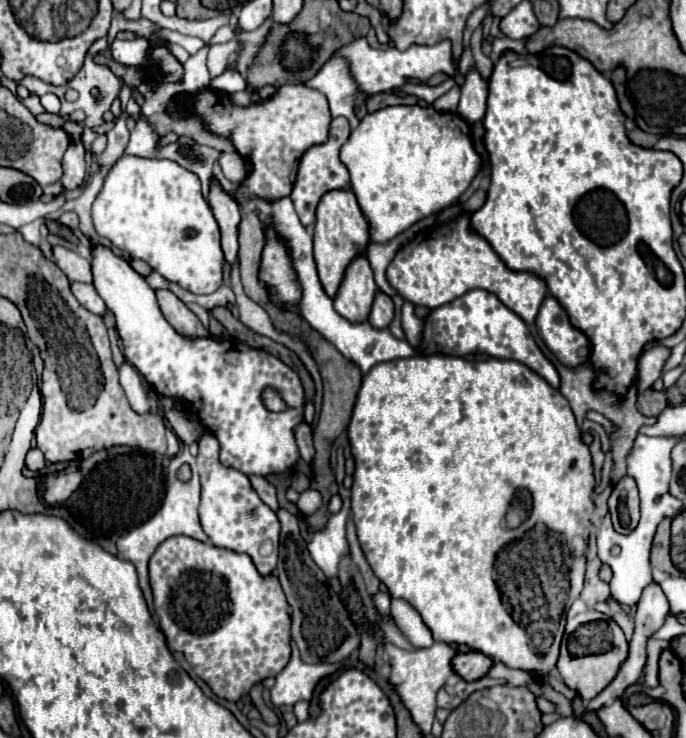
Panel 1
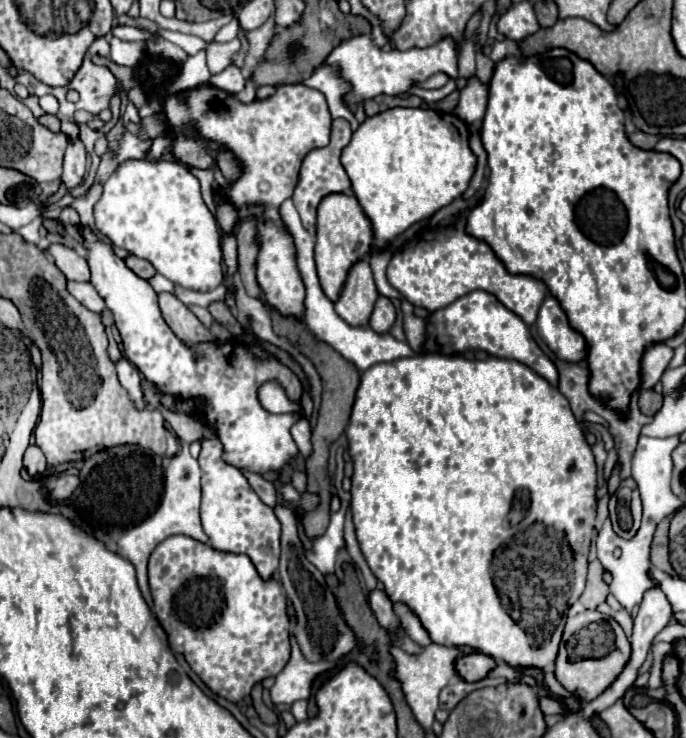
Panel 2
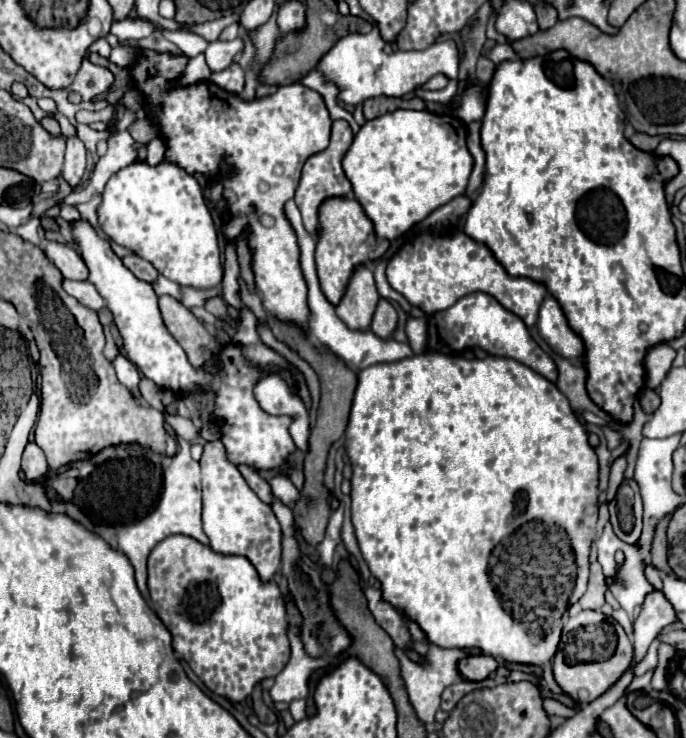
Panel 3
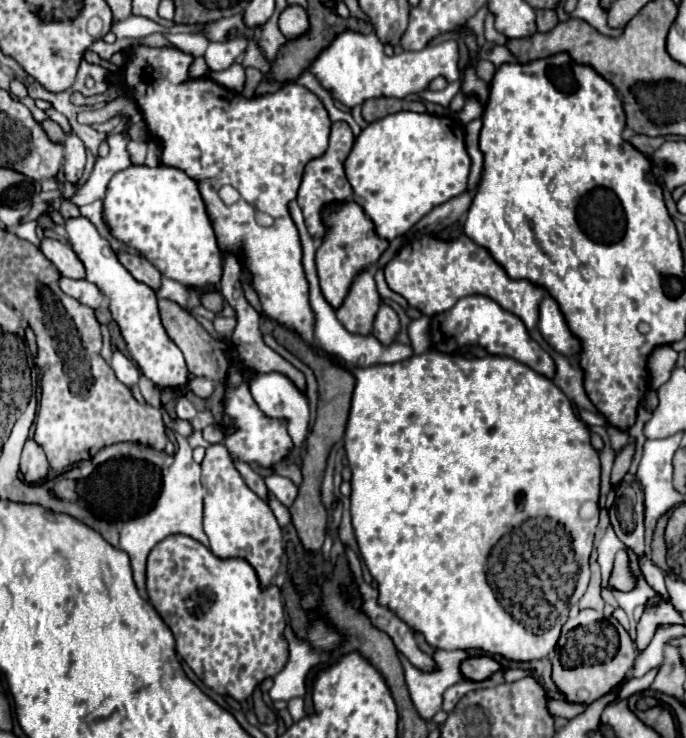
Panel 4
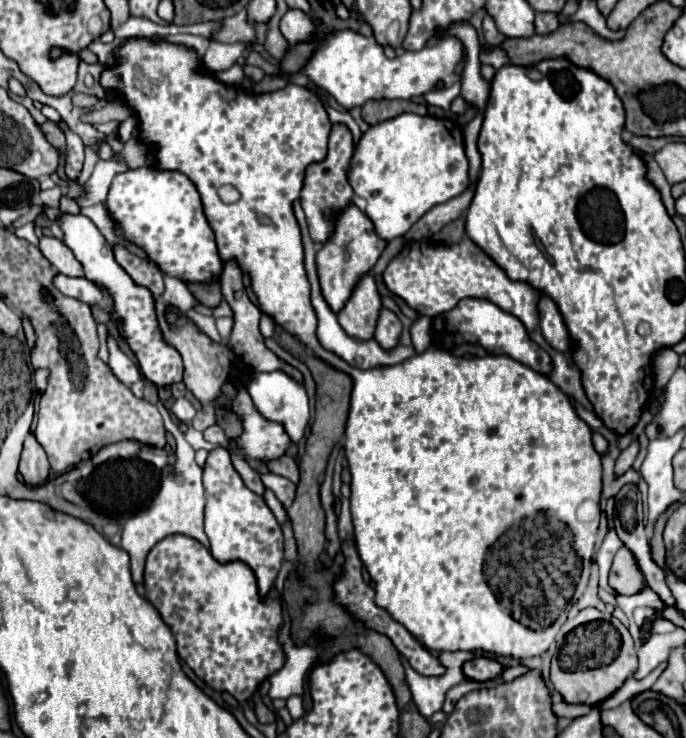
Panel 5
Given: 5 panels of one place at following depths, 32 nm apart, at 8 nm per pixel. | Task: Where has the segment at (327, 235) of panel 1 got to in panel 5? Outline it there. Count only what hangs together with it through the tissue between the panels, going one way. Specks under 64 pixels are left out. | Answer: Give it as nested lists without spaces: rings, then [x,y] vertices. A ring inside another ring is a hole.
[[[350,204],[336,218],[336,228],[334,228],[332,238],[320,248],[320,252],[316,256],[320,288],[322,288],[322,294],[328,302],[328,306],[332,308],[332,312],[338,314],[344,308],[344,304],[352,296],[356,284],[362,280],[362,276],[366,276],[374,268],[384,246],[386,246],[386,242],[382,238],[378,238],[378,234],[374,232],[372,220],[364,212],[360,212],[354,204]]]

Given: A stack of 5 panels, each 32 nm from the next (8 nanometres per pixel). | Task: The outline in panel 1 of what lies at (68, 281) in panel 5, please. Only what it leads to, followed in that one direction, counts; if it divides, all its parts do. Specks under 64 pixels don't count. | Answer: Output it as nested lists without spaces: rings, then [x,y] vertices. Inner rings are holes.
[[[72,282],[72,284],[70,284],[70,290],[72,290],[72,294],[76,296],[76,300],[78,300],[84,308],[88,308],[90,312],[94,312],[94,314],[98,314],[98,316],[102,316],[102,314],[106,312],[106,304],[104,304],[104,300],[98,296],[98,292],[96,292],[96,288],[94,288],[92,284]]]

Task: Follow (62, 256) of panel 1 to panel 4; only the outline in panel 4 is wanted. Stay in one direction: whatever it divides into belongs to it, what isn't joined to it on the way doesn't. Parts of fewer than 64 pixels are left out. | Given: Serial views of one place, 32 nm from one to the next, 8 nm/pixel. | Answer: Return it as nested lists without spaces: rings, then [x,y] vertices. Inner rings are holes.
[[[44,238],[40,244],[42,254],[58,268],[58,272],[66,278],[84,278],[84,264],[78,260],[78,256],[74,254],[74,250],[60,242],[60,240],[52,240],[52,238]]]

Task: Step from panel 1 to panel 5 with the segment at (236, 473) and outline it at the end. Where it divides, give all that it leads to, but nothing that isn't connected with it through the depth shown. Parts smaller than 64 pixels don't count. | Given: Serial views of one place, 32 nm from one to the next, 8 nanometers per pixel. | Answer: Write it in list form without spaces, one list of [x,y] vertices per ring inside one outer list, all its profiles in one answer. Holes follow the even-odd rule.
[[[218,448],[210,452],[204,468],[204,488],[206,488],[206,514],[204,528],[210,538],[210,552],[220,562],[244,562],[256,576],[260,598],[266,600],[278,576],[282,556],[284,556],[284,536],[278,520],[266,506],[264,498],[254,494],[244,486],[240,474],[234,470],[228,450]]]

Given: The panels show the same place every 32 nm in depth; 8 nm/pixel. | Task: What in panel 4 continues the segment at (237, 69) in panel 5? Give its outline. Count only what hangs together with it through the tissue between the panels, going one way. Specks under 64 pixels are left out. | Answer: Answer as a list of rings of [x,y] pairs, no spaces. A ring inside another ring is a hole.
[[[232,64],[230,68],[222,72],[210,72],[210,78],[218,82],[224,88],[232,88],[236,92],[242,92],[244,88],[244,68],[240,64]]]

